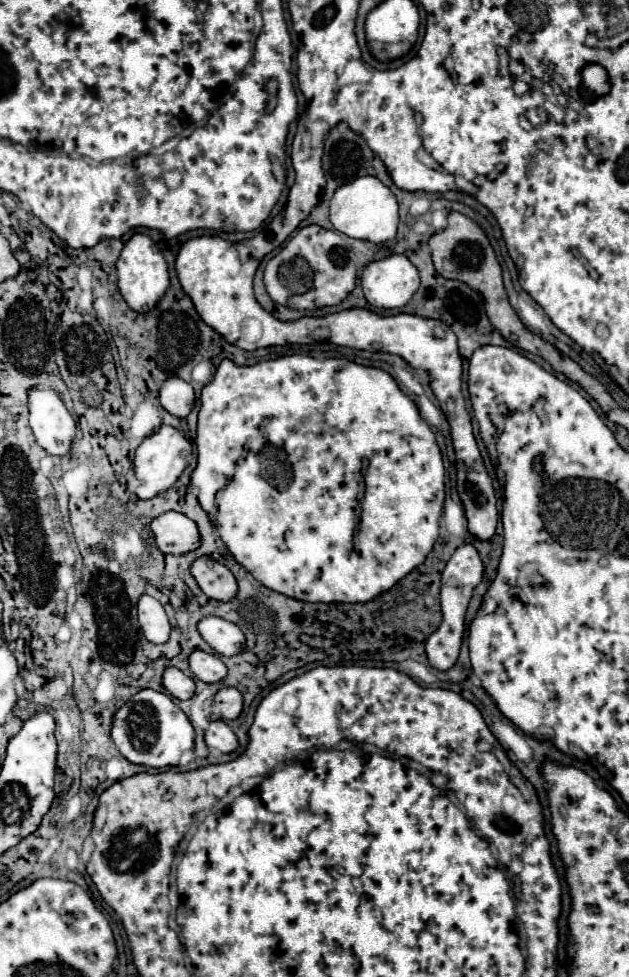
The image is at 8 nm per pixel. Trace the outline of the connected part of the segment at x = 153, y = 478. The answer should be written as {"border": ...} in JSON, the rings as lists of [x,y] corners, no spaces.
{"border":[[[161,425],[153,435],[145,437],[143,443],[137,447],[133,465],[135,465],[135,477],[137,477],[139,485],[135,489],[135,495],[139,499],[151,499],[157,493],[169,489],[179,479],[183,469],[187,467],[189,457],[191,457],[191,443],[187,441],[187,437],[183,437],[171,425]]]}

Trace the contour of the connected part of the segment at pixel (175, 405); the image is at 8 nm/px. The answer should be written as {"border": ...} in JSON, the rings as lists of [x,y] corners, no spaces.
{"border":[[[173,375],[161,385],[159,401],[161,401],[161,407],[165,411],[169,411],[171,415],[187,417],[189,411],[193,409],[193,403],[195,403],[193,387],[187,381]]]}

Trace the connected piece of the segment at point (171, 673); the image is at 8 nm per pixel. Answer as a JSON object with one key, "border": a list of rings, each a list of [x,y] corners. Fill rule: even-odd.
{"border":[[[167,667],[165,669],[163,687],[167,689],[167,693],[171,693],[177,699],[189,699],[193,695],[193,691],[195,691],[193,679],[187,673],[177,671],[175,667]]]}

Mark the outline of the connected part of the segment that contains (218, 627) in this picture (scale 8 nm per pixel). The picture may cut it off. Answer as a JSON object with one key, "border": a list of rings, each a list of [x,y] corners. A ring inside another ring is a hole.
{"border":[[[207,615],[197,623],[199,635],[219,653],[219,655],[235,655],[245,647],[245,635],[235,623],[229,623],[221,617]]]}

